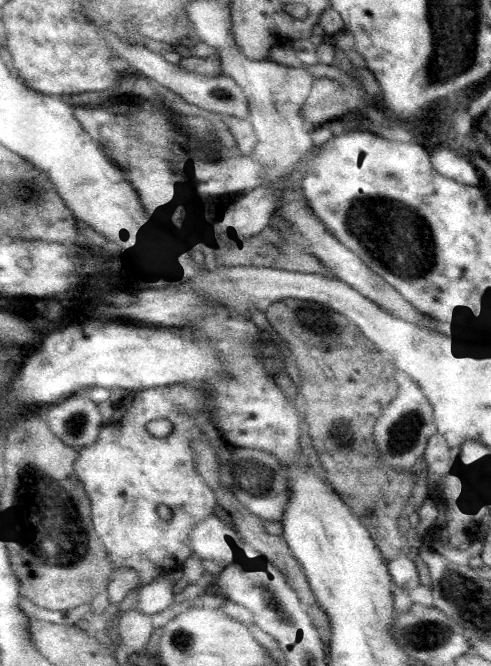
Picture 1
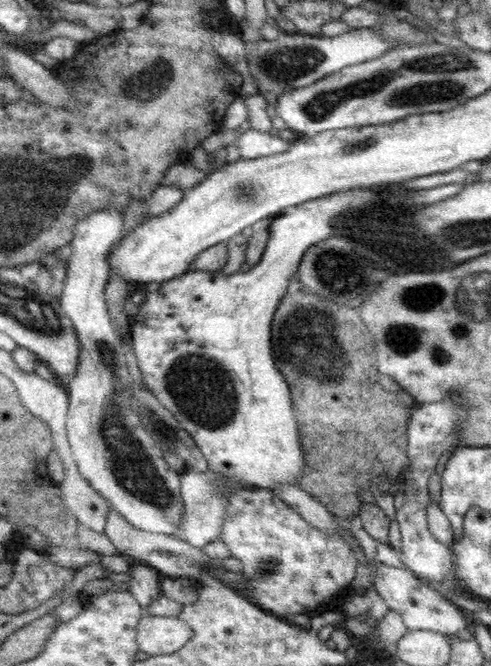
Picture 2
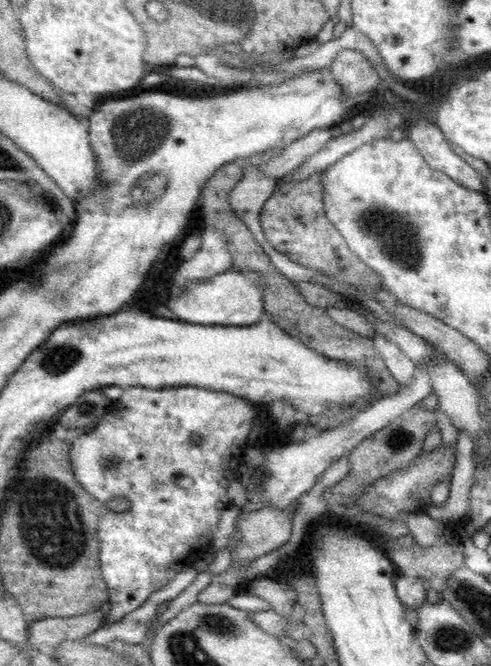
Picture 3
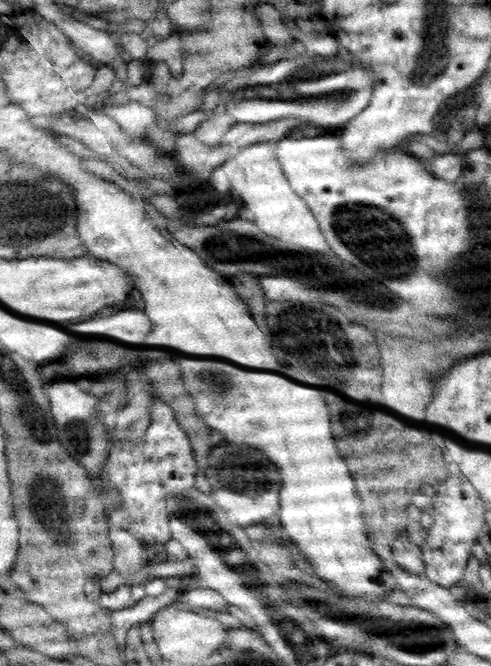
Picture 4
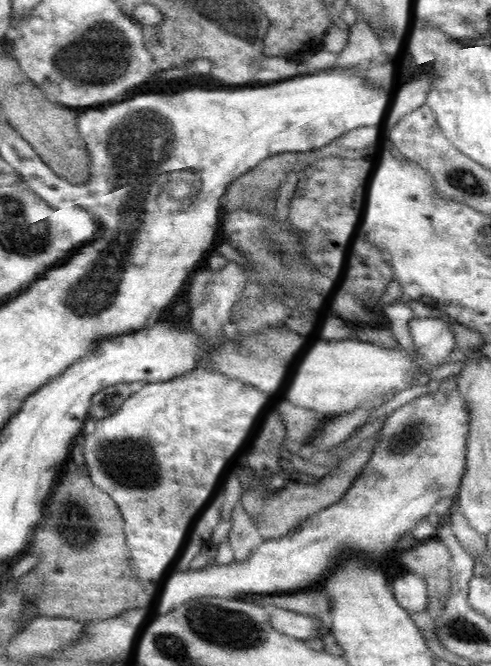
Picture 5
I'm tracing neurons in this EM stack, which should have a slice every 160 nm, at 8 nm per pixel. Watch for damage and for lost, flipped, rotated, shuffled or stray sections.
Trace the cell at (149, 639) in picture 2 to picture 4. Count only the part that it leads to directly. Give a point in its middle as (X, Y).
(182, 638)

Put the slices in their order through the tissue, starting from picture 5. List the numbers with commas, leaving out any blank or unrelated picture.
5, 3, 1, 4, 2

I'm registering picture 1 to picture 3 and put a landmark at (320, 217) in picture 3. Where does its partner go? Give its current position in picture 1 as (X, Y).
(323, 215)

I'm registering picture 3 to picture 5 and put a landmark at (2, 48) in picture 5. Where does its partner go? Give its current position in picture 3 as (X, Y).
(18, 32)

